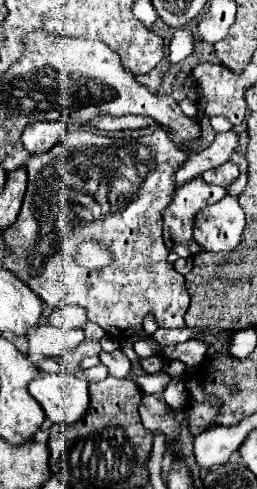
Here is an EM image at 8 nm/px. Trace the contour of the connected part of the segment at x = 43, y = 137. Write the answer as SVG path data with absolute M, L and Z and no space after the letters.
M44 121L44 123L30 123L22 133L24 147L34 153L46 153L64 133L64 123L56 121Z

